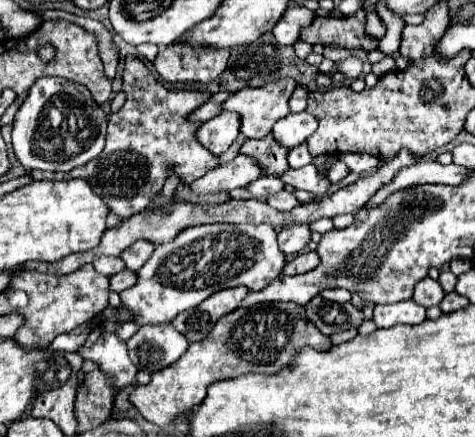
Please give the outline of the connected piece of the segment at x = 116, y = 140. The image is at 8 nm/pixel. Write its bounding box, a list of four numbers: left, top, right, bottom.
[32,55,218,219]

